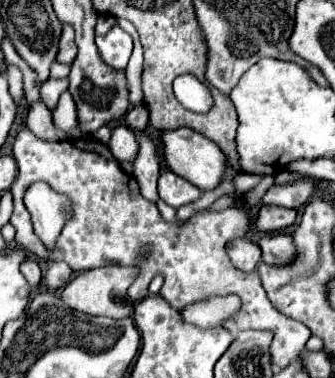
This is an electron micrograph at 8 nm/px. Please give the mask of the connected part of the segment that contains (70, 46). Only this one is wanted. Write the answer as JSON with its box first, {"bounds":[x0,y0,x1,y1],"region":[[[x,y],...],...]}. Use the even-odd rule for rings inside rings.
{"bounds":[57,25,77,65],"region":[[[65,25],[63,27],[63,35],[61,35],[61,41],[59,41],[59,55],[57,55],[57,61],[59,63],[65,63],[65,65],[71,65],[77,57],[77,45],[75,45],[75,35],[73,35],[73,27],[71,25]]]}

